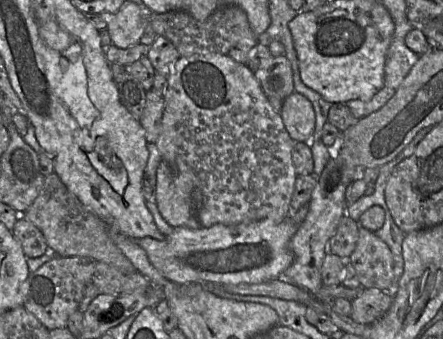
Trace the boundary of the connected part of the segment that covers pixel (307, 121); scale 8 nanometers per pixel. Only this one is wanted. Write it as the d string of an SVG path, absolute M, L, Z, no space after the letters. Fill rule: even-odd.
M295 91L284 98L280 116L294 141L305 142L312 135L315 128L315 111L304 95Z

